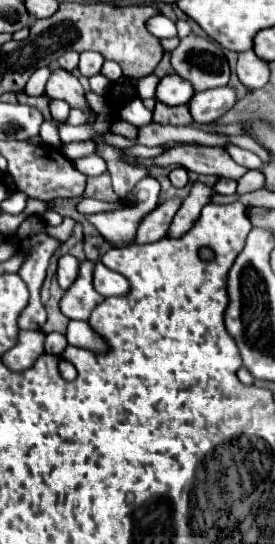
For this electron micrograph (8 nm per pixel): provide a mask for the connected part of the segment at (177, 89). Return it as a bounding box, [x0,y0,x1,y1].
[157,75,193,105]

